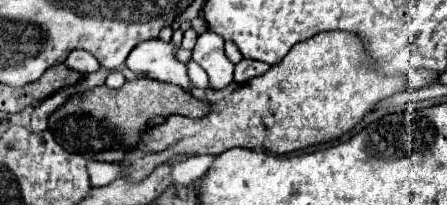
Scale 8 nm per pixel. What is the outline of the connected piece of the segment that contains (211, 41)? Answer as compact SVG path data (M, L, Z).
M204 31L198 37L194 61L208 73L212 89L222 89L232 81L234 65L224 55L224 39L214 31Z

